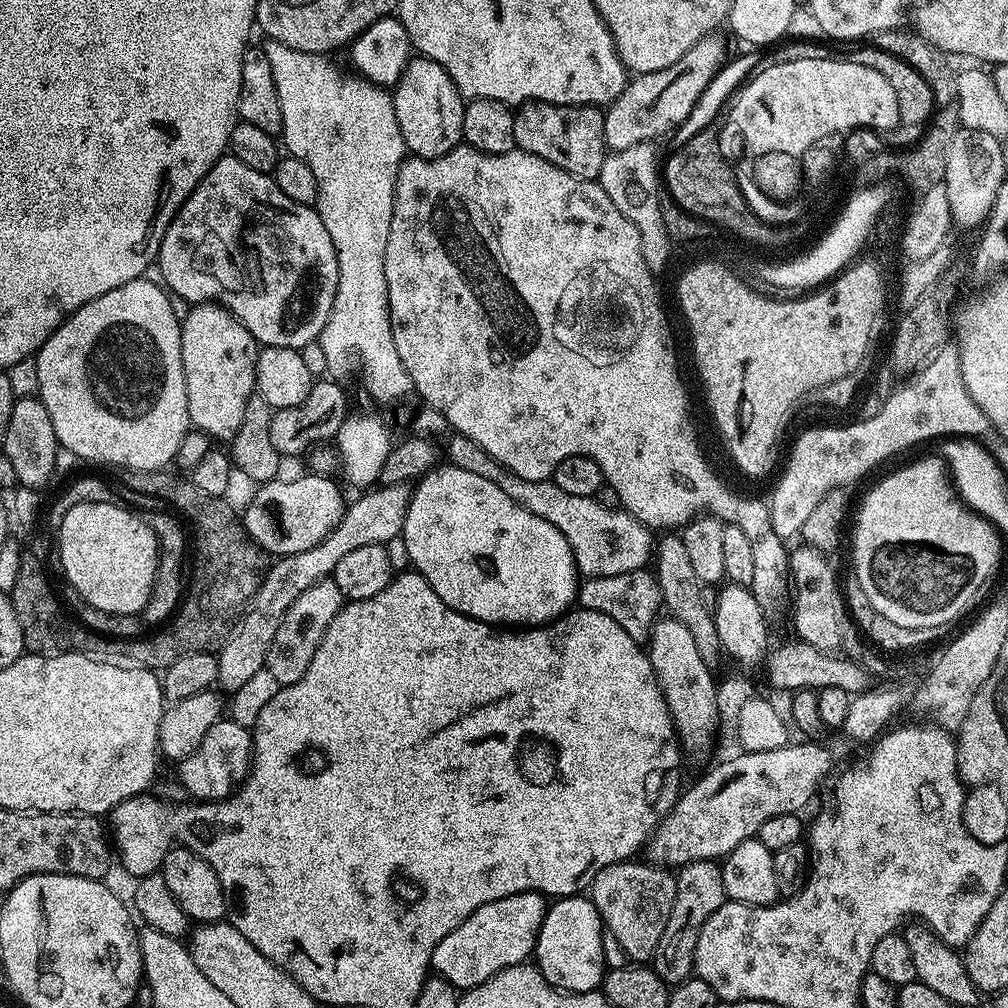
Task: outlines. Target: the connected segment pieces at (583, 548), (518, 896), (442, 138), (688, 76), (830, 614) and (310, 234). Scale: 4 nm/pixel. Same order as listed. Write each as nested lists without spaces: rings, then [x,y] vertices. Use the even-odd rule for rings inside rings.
[[[459,434],[452,435],[448,442],[448,452],[446,448],[446,456],[449,456],[451,463],[457,468],[466,470],[470,474],[478,474],[482,478],[486,478],[490,482],[494,482],[494,486],[498,486],[507,496],[514,502],[518,502],[526,510],[530,510],[534,514],[538,514],[538,518],[542,518],[546,522],[550,522],[550,526],[554,526],[558,530],[562,530],[562,534],[566,538],[566,542],[570,542],[572,553],[576,559],[576,567],[581,577],[589,576],[613,576],[614,574],[630,574],[631,572],[641,571],[645,567],[644,564],[653,559],[654,556],[654,535],[651,527],[645,526],[641,520],[634,518],[625,512],[623,508],[607,508],[602,506],[596,500],[595,496],[579,496],[578,494],[566,494],[566,490],[562,490],[562,486],[553,484],[551,479],[547,480],[527,480],[526,478],[518,478],[518,474],[514,474],[509,468],[503,468],[494,458],[490,458],[490,454],[486,454],[474,441],[468,440]]]
[[[518,892],[501,900],[490,901],[471,912],[446,938],[442,938],[432,951],[431,971],[450,982],[457,990],[467,990],[486,982],[496,972],[509,968],[511,964],[523,964],[533,955],[536,936],[544,921],[546,900],[539,892]]]
[[[413,55],[408,63],[404,65],[399,80],[394,85],[392,92],[392,105],[398,118],[398,130],[404,139],[405,149],[415,156],[425,156],[433,160],[436,156],[446,154],[451,148],[461,143],[464,135],[464,105],[465,97],[460,95],[454,86],[450,74],[438,66],[438,62],[428,59],[427,56]]]
[[[715,34],[703,36],[676,62],[662,70],[639,73],[631,79],[605,111],[605,145],[611,151],[620,151],[678,128],[720,70],[725,59],[723,48],[723,42]]]
[[[809,546],[792,548],[788,557],[790,584],[796,588],[796,597],[792,600],[792,624],[796,627],[796,636],[805,644],[819,650],[839,649],[842,618],[840,614],[840,588],[836,585],[836,576],[828,565],[829,558],[823,551]]]
[[[225,154],[217,160],[215,166],[202,177],[198,187],[186,198],[184,205],[176,211],[176,217],[170,222],[170,226],[164,232],[164,237],[160,243],[158,266],[164,275],[164,284],[177,297],[180,295],[184,300],[192,300],[188,302],[199,300],[212,302],[219,297],[216,295],[221,292],[225,296],[223,299],[226,301],[227,307],[231,308],[232,313],[243,322],[244,328],[250,330],[250,334],[256,340],[257,345],[270,348],[295,348],[297,350],[309,344],[311,340],[317,339],[326,326],[329,316],[332,315],[332,303],[334,302],[334,294],[338,286],[338,274],[340,273],[338,270],[338,254],[334,250],[334,242],[330,242],[330,233],[327,232],[319,211],[307,204],[290,202],[290,198],[286,198],[286,194],[282,194],[282,190],[278,190],[278,186],[272,181],[269,173],[254,170],[231,154]]]

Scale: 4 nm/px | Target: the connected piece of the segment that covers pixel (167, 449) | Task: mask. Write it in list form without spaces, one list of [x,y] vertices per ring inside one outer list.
[[[147,278],[131,280],[94,298],[89,304],[77,308],[53,332],[52,337],[40,347],[39,352],[35,355],[38,382],[40,383],[38,398],[50,414],[50,422],[54,422],[56,440],[65,453],[73,452],[74,455],[81,456],[84,460],[93,460],[96,464],[121,464],[121,469],[138,472],[164,470],[177,459],[177,452],[180,445],[186,440],[186,433],[190,428],[190,417],[186,378],[182,366],[182,338],[180,337],[182,320],[178,312],[176,316],[175,310],[172,309],[171,299],[173,300],[173,297],[161,285],[150,282]]]

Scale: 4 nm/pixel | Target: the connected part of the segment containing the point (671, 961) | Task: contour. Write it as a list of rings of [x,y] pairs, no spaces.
[[[713,860],[690,861],[675,873],[676,899],[672,901],[672,911],[668,913],[668,921],[660,943],[651,957],[650,966],[665,980],[668,985],[683,984],[693,975],[692,946],[700,921],[707,919],[726,903],[724,883],[720,873],[721,865]]]

